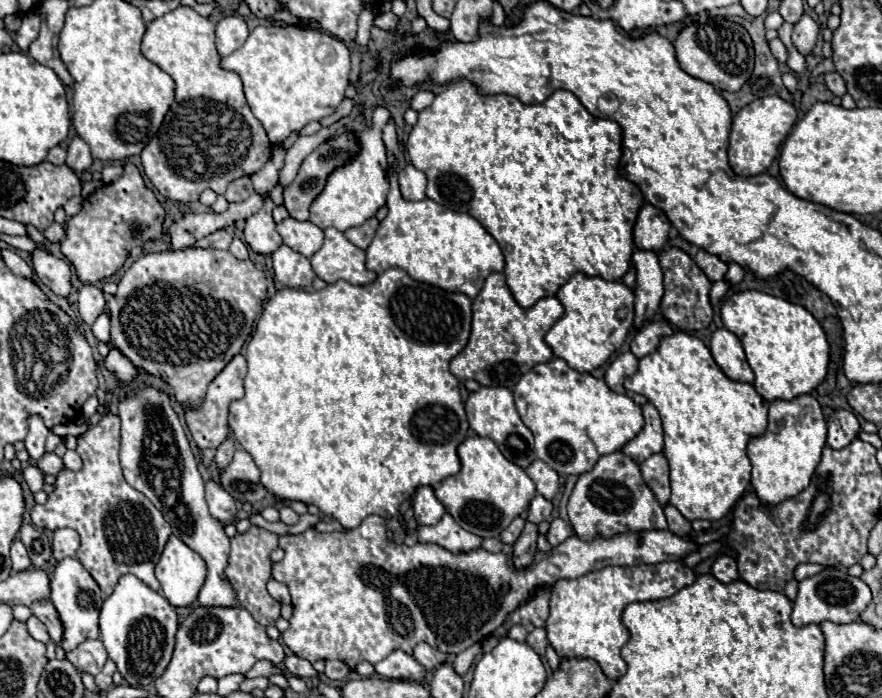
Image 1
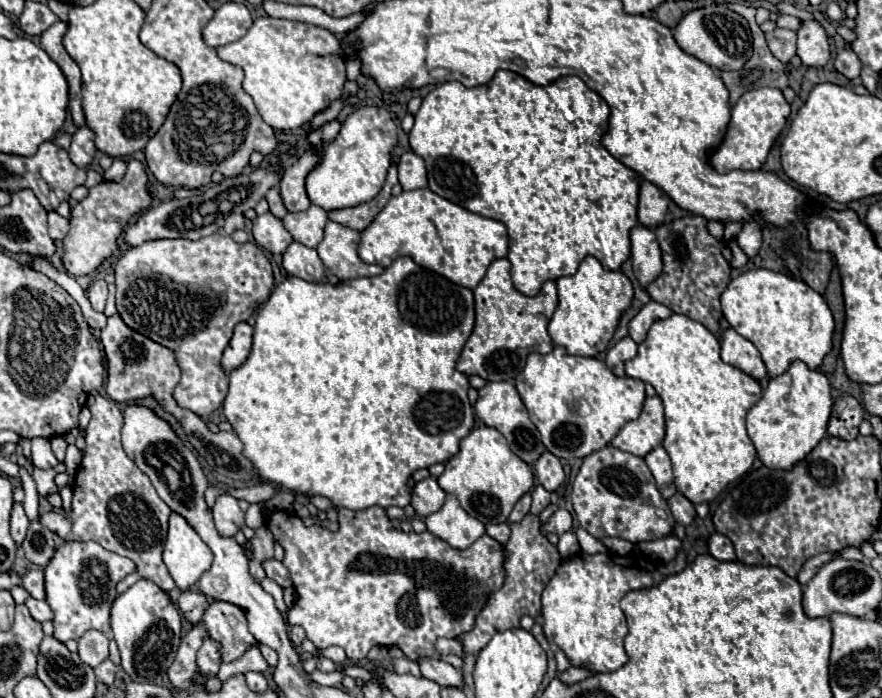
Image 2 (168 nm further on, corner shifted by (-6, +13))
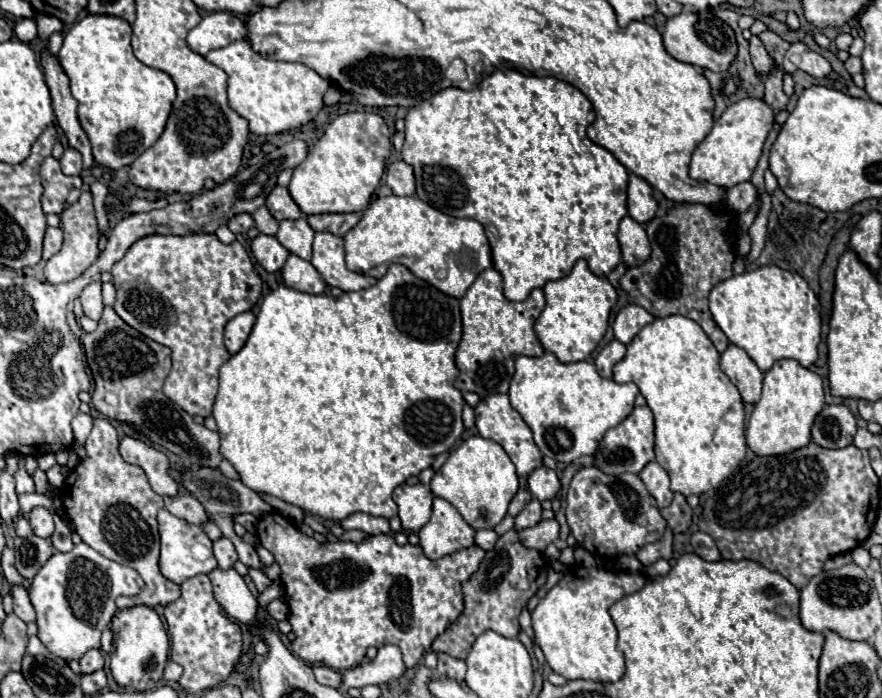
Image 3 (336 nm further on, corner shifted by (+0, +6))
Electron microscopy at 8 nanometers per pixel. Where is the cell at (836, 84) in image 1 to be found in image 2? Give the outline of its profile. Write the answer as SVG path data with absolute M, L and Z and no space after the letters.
M852 48L840 50L838 56L836 56L836 60L834 60L834 66L836 66L836 70L840 74L844 74L850 80L856 78L860 74L860 70L862 70L862 62L856 58L856 54L854 54Z

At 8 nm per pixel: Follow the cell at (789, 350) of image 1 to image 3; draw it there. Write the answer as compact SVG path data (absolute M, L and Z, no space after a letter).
M766 265L734 275L710 291L710 311L724 335L742 347L762 371L780 359L794 359L802 367L812 367L818 359L820 303L798 273Z

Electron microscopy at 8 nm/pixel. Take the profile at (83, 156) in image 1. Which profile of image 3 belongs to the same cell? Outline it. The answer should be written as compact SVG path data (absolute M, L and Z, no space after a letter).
M68 147L64 151L62 159L60 159L60 165L62 165L62 171L66 175L80 175L80 171L82 171L82 157L80 157L80 153L76 149Z

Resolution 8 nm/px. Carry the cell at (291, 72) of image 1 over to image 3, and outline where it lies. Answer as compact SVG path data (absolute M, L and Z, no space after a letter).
M246 39L234 41L222 49L214 49L206 55L206 59L226 71L230 107L248 119L254 135L278 135L300 129L316 119L324 107L324 93L330 87L330 81L300 63L268 61L258 55Z

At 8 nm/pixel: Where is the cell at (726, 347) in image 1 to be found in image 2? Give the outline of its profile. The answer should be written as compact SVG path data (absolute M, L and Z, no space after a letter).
M732 328L722 334L722 360L730 366L740 368L754 380L764 380L768 376L758 348Z

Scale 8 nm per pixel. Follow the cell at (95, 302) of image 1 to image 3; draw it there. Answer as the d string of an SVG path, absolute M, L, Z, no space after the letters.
M94 281L90 283L82 295L80 295L80 301L82 301L82 307L84 307L84 315L98 321L102 317L102 295L100 295L100 287L102 283L100 281Z

